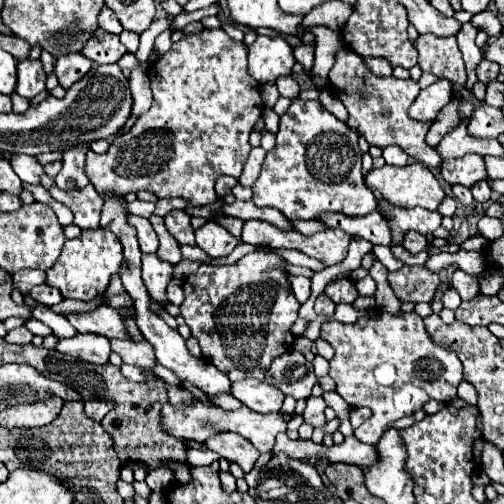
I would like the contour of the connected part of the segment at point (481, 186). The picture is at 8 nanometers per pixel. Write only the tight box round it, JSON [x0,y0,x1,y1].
[472,181,490,203]

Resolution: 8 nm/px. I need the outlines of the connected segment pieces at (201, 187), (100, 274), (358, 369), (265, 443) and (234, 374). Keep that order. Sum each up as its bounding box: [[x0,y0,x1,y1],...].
[[84,29,262,205],[46,227,124,301],[320,311,462,445],[162,399,286,453],[180,251,300,381]]

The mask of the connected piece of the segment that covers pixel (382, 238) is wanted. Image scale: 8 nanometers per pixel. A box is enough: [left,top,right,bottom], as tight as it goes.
[322,213,392,247]

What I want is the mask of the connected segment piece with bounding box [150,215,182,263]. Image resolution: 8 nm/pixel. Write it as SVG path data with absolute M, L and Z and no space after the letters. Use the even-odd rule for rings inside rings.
M152 215L152 217L150 217L150 223L152 223L152 227L154 227L154 231L156 231L158 239L160 239L160 247L158 247L156 255L158 255L160 259L168 261L168 263L178 263L178 261L182 259L180 245L178 245L178 241L170 235L170 231L166 229L164 219L158 217L158 215Z

